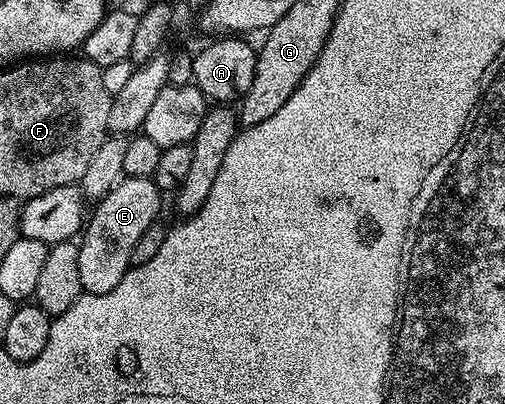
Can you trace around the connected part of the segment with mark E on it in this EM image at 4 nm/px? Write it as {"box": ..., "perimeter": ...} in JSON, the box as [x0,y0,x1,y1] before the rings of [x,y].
{"box":[79,177,163,295],"perimeter":[[[125,177],[105,196],[96,200],[94,207],[97,208],[94,211],[92,208],[79,239],[79,281],[82,292],[91,295],[111,293],[111,289],[115,289],[115,285],[123,281],[123,277],[129,272],[131,266],[131,253],[135,249],[135,241],[139,241],[139,237],[143,237],[143,233],[147,233],[147,229],[158,222],[160,215],[157,214],[161,211],[161,198],[163,198],[163,192],[152,179]]]}

